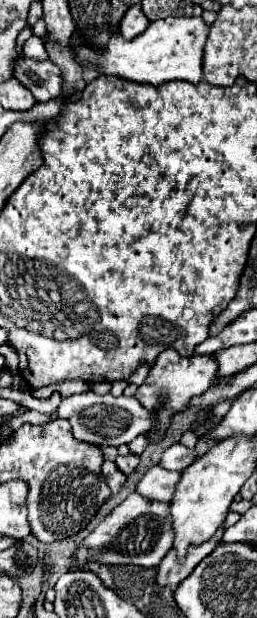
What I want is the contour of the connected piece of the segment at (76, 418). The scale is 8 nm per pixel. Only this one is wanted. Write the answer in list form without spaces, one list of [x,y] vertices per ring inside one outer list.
[[[92,390],[84,392],[84,394],[74,394],[68,398],[62,398],[58,410],[56,410],[58,418],[66,418],[72,426],[72,434],[76,440],[80,442],[90,442],[94,446],[106,448],[106,446],[118,446],[118,444],[130,444],[136,436],[140,434],[148,434],[152,430],[152,426],[156,426],[158,422],[158,414],[152,416],[150,410],[146,410],[136,398],[128,398],[128,396],[98,396]]]

